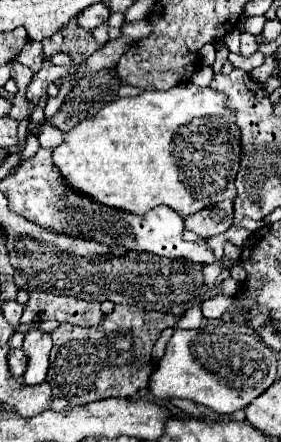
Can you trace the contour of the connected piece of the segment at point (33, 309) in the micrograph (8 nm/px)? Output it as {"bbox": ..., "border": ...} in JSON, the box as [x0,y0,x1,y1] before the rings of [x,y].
{"bbox":[22,291,104,327],"border":[[[30,291],[30,299],[24,305],[22,323],[30,323],[32,319],[56,319],[60,325],[80,325],[80,327],[92,327],[100,323],[104,313],[100,311],[100,303],[92,301],[80,301],[66,295],[54,295],[44,291]]]}

